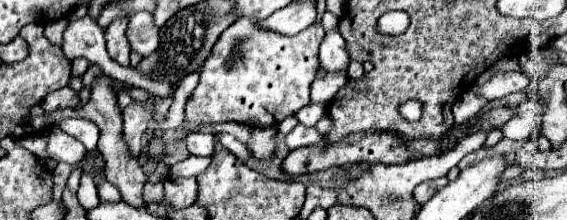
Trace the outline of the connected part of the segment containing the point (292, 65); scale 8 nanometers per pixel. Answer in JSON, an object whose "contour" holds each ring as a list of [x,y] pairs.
{"contour":[[[233,22],[221,34],[209,58],[205,60],[199,86],[193,90],[185,106],[187,126],[175,130],[175,138],[183,138],[195,126],[209,122],[239,122],[255,128],[255,126],[271,126],[271,118],[275,124],[279,124],[287,116],[293,116],[297,110],[309,104],[309,86],[319,70],[317,50],[323,38],[325,30],[321,24],[311,24],[295,36],[285,36],[285,34],[273,34],[273,30],[257,30],[257,22]]]}

